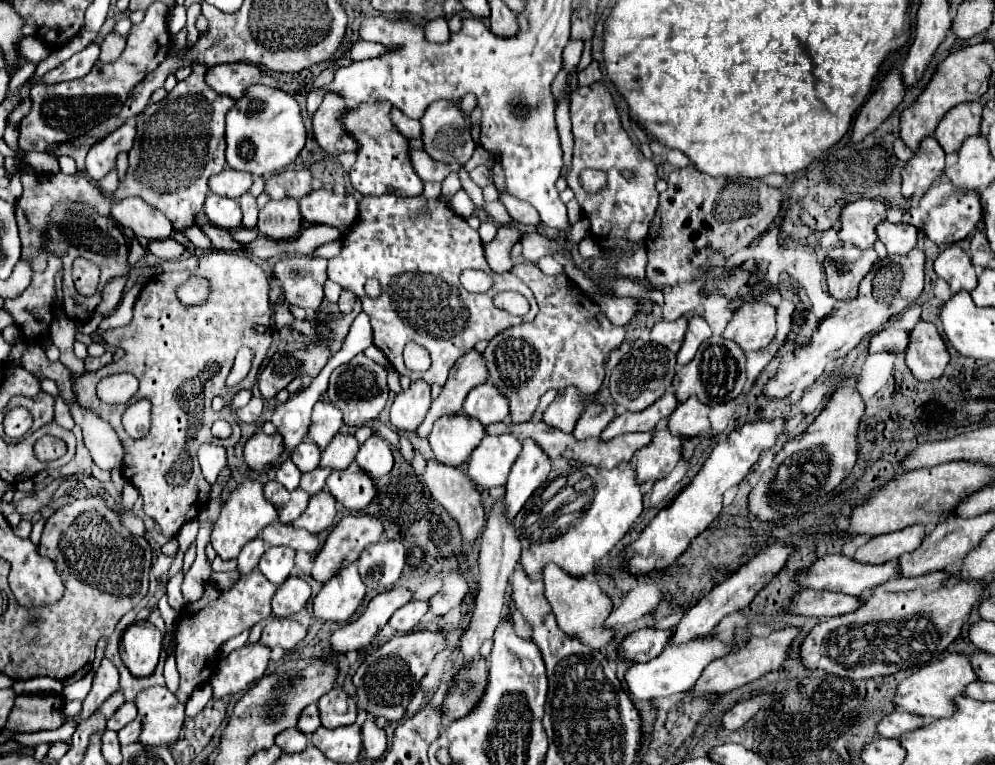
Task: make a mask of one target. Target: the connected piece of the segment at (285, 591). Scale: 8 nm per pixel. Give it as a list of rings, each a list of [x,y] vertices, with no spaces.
[[[290,575],[286,583],[278,585],[276,595],[272,599],[272,613],[274,617],[292,617],[306,607],[310,599],[310,585],[298,577]]]

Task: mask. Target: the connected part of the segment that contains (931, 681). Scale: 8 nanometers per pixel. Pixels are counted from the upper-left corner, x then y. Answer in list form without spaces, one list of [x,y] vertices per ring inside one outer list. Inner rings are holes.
[[[948,654],[928,664],[930,665],[924,665],[916,673],[906,677],[896,687],[894,705],[896,705],[896,709],[910,711],[910,713],[920,715],[920,717],[924,717],[928,721],[950,717],[954,713],[954,703],[952,703],[954,697],[960,695],[970,681],[976,681],[972,665],[970,665],[968,657],[964,654]],[[904,707],[908,707],[908,709],[904,709]]]

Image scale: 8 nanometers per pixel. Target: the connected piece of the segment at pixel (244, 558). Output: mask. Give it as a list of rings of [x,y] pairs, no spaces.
[[[256,537],[254,541],[248,541],[242,547],[240,555],[238,555],[238,569],[240,569],[240,573],[250,573],[252,569],[256,569],[256,565],[258,565],[260,557],[264,555],[264,551],[266,551],[266,545],[264,545],[264,541],[260,537]]]

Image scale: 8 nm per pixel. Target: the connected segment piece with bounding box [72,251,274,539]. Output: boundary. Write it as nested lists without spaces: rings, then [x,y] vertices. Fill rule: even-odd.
[[[210,251],[204,257],[198,258],[198,267],[192,272],[156,273],[146,283],[146,287],[142,288],[134,305],[130,324],[106,331],[97,330],[104,343],[124,351],[124,363],[116,361],[112,363],[112,367],[102,367],[96,373],[76,379],[72,385],[76,399],[84,407],[98,411],[100,417],[106,419],[118,433],[122,447],[126,449],[126,457],[122,461],[122,475],[140,491],[144,499],[144,513],[160,525],[162,535],[168,539],[176,537],[180,527],[192,517],[196,517],[208,503],[210,485],[200,473],[196,451],[200,443],[214,441],[214,437],[210,435],[212,423],[216,419],[226,419],[232,423],[232,435],[222,441],[224,447],[236,445],[236,441],[240,439],[240,427],[236,423],[236,417],[230,413],[230,409],[224,409],[222,415],[212,413],[212,399],[216,395],[222,395],[226,401],[230,401],[242,385],[254,385],[258,369],[272,341],[270,333],[262,335],[254,329],[254,325],[260,323],[270,327],[272,311],[268,303],[268,289],[272,279],[272,275],[264,273],[246,255],[234,251]],[[192,275],[206,277],[210,281],[210,297],[202,305],[182,305],[182,301],[178,301],[176,297],[178,285],[182,285]],[[242,347],[254,351],[252,369],[240,385],[228,387],[226,377],[232,369],[236,353]],[[170,369],[182,369],[184,373],[170,375]],[[186,369],[196,369],[196,373],[188,375]],[[118,371],[132,373],[140,381],[140,389],[130,403],[136,403],[140,399],[152,401],[150,433],[142,439],[128,437],[122,427],[122,415],[130,403],[106,405],[96,397],[98,379]],[[178,377],[182,377],[182,383],[174,385]],[[188,379],[192,379],[192,383],[188,383]]]

